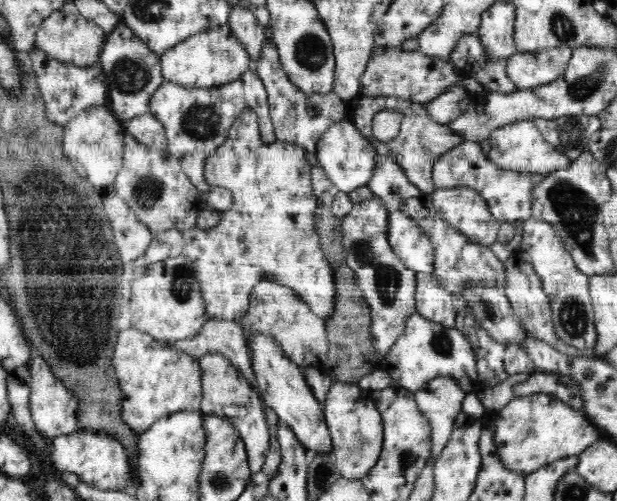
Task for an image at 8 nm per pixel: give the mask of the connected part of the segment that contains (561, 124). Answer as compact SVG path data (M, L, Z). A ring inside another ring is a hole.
M573 115L556 119L532 119L544 139L556 151L574 161L589 144L591 135L599 130L601 119L598 116Z

